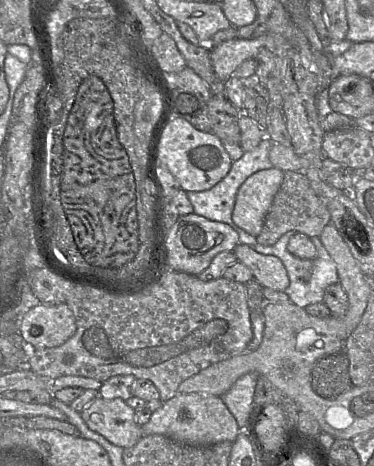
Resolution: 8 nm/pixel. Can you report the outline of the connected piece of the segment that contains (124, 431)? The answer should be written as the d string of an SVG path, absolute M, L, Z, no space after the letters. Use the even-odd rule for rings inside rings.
M98 396L80 415L92 431L124 449L134 446L142 437L141 426L135 420L135 410L120 398Z

